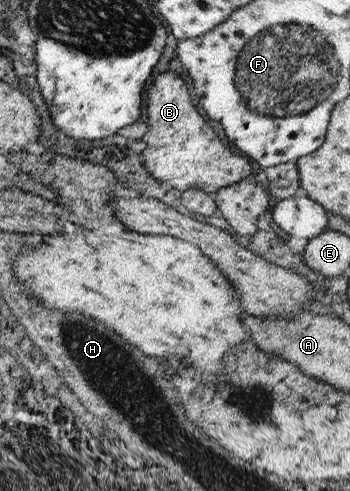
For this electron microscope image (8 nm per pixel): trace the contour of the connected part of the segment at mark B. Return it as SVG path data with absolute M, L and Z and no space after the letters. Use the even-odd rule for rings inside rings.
M162 72L146 90L146 116L150 128L140 144L140 164L144 166L146 175L150 175L164 186L164 193L182 193L186 189L198 189L205 193L214 194L219 188L234 184L250 174L248 158L238 156L230 148L222 144L216 132L208 126L208 122L198 114L194 104L190 102L188 84L174 72Z

